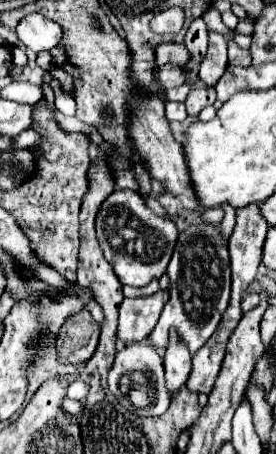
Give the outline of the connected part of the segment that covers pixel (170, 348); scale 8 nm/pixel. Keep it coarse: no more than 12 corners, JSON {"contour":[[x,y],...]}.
{"contour":[[177,329],[165,349],[165,381],[171,395],[191,373],[191,353]]}

